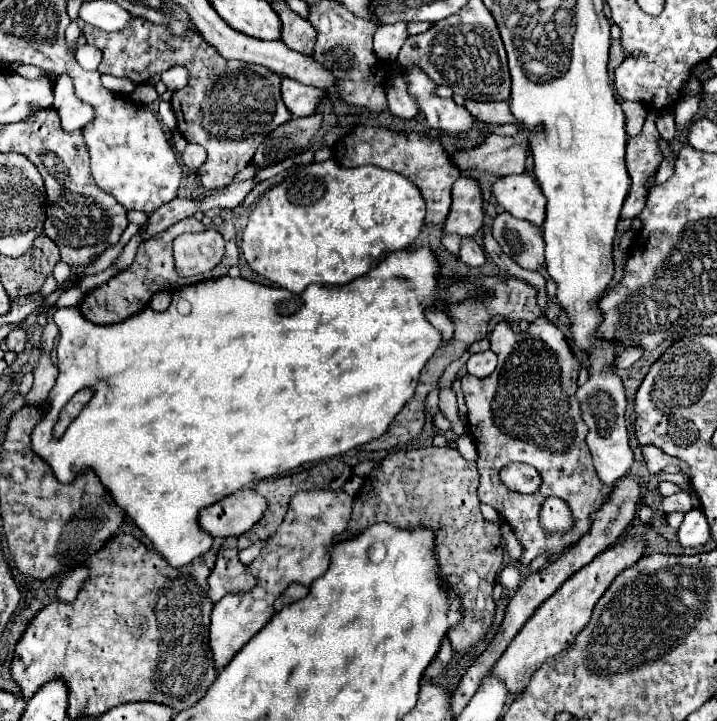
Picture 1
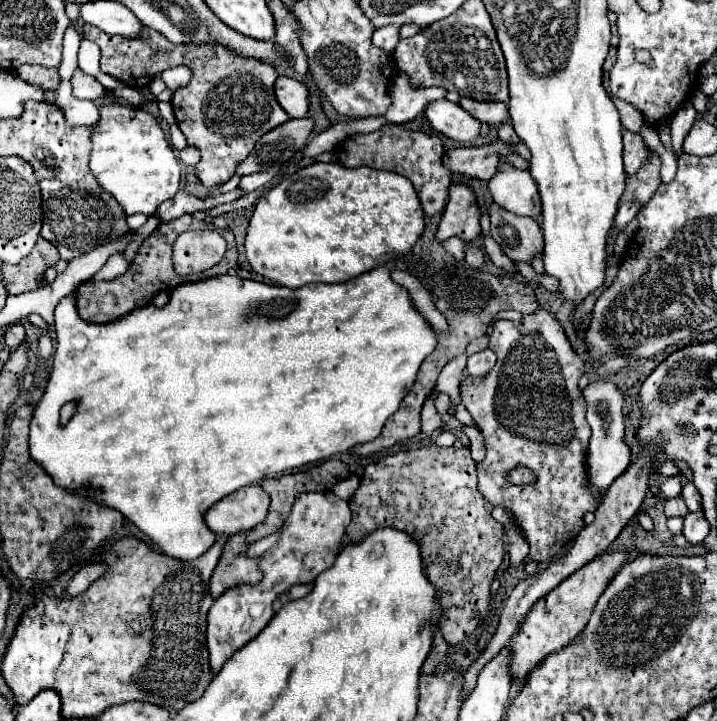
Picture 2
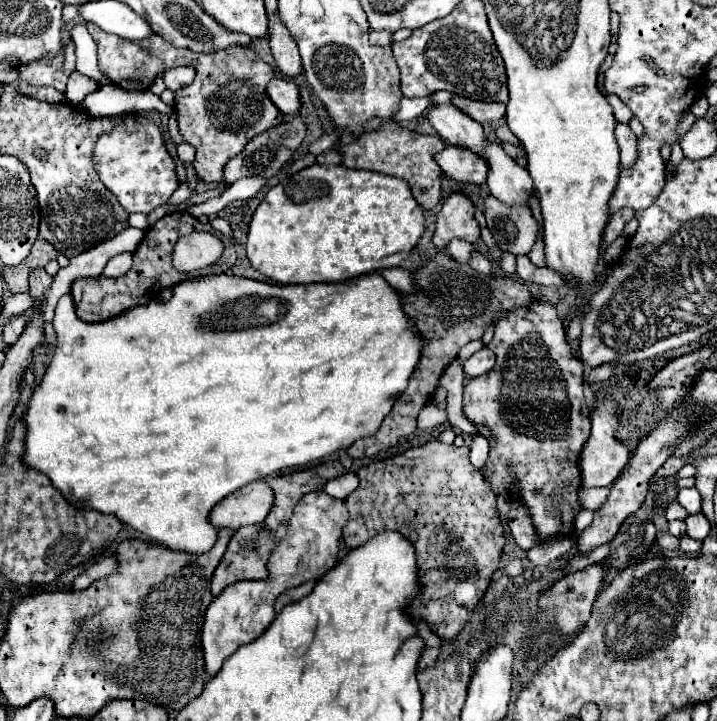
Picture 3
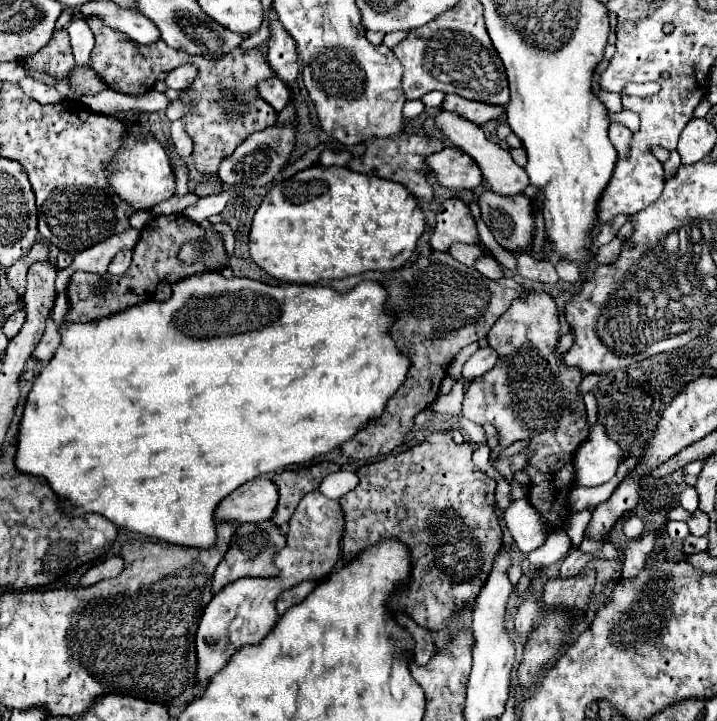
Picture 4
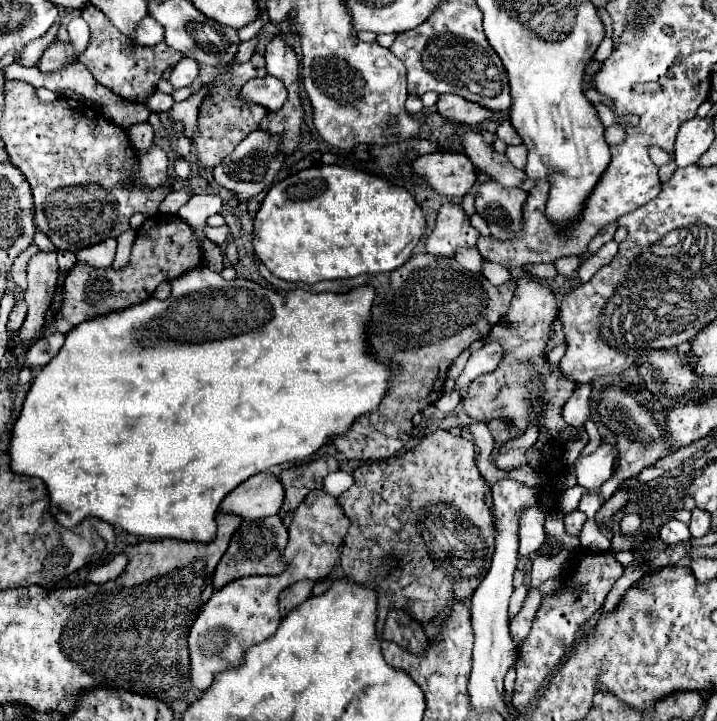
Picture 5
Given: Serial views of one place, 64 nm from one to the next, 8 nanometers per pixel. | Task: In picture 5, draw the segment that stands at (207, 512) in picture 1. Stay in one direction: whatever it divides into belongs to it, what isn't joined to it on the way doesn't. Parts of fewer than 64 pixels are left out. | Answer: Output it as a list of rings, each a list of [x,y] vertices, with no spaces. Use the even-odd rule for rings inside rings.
[[[260,472],[244,480],[220,504],[220,510],[238,514],[244,520],[260,520],[280,512],[284,502],[284,486],[272,472]]]

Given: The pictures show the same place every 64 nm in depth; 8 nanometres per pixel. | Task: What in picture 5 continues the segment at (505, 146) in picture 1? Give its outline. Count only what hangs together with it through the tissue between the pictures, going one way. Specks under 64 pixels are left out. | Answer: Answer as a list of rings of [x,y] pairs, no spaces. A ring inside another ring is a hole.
[[[434,152],[418,156],[412,164],[412,172],[426,180],[426,184],[444,196],[464,196],[476,182],[474,164],[466,154]]]

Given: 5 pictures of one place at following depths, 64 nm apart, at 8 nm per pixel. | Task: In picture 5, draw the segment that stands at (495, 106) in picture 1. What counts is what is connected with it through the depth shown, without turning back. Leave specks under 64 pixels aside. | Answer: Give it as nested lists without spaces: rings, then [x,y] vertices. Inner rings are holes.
[[[440,94],[436,108],[442,118],[456,122],[456,124],[480,124],[492,116],[490,110],[478,104],[472,104],[456,94]]]

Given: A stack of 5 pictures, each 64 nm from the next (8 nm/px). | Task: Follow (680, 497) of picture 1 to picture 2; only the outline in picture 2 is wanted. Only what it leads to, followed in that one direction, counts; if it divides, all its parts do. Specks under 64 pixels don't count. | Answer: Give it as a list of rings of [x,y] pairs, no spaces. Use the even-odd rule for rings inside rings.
[[[670,498],[670,500],[666,500],[666,516],[668,518],[672,518],[672,516],[686,516],[688,514],[688,508],[686,508],[686,504],[684,504],[684,500],[682,498]]]

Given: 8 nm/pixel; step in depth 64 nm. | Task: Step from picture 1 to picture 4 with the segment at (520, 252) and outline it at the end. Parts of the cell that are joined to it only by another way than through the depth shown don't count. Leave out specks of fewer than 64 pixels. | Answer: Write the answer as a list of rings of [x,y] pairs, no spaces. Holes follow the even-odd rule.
[[[486,190],[478,198],[482,220],[490,226],[496,242],[510,250],[518,250],[532,240],[532,212],[530,200],[524,194],[500,196]]]

